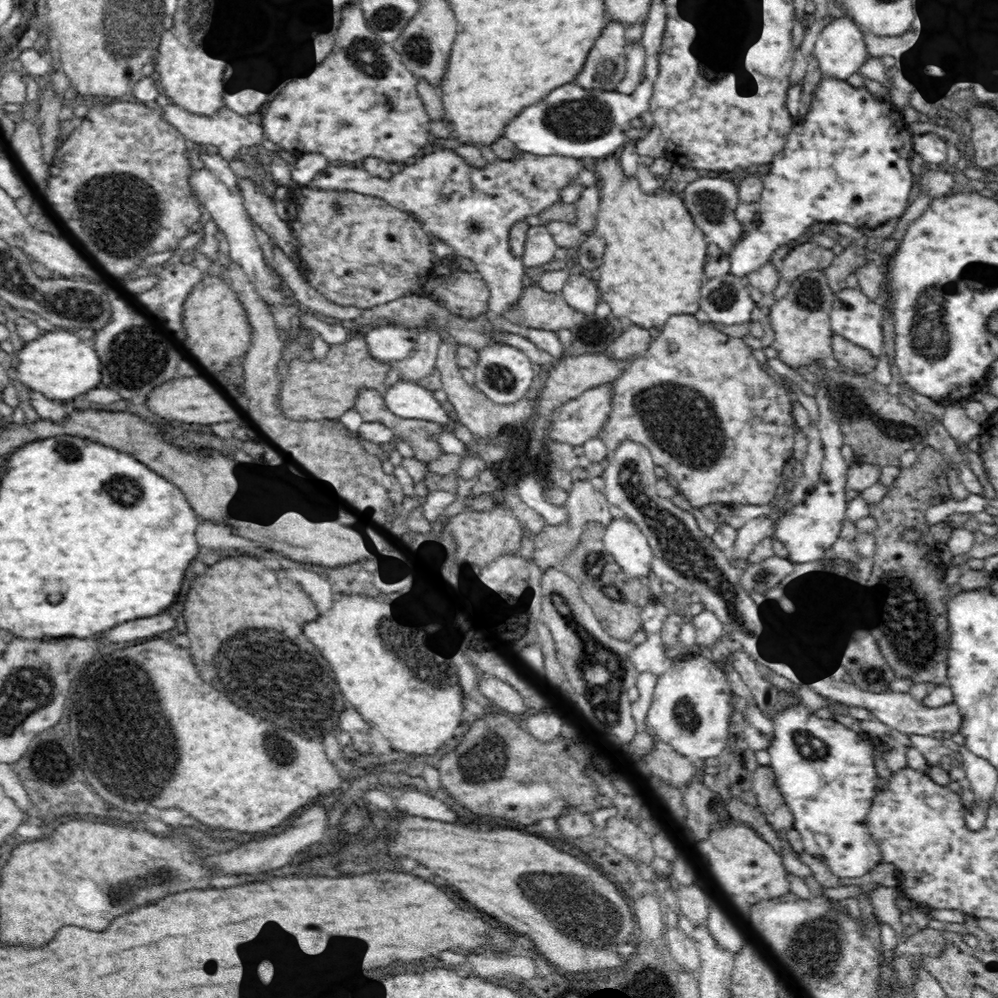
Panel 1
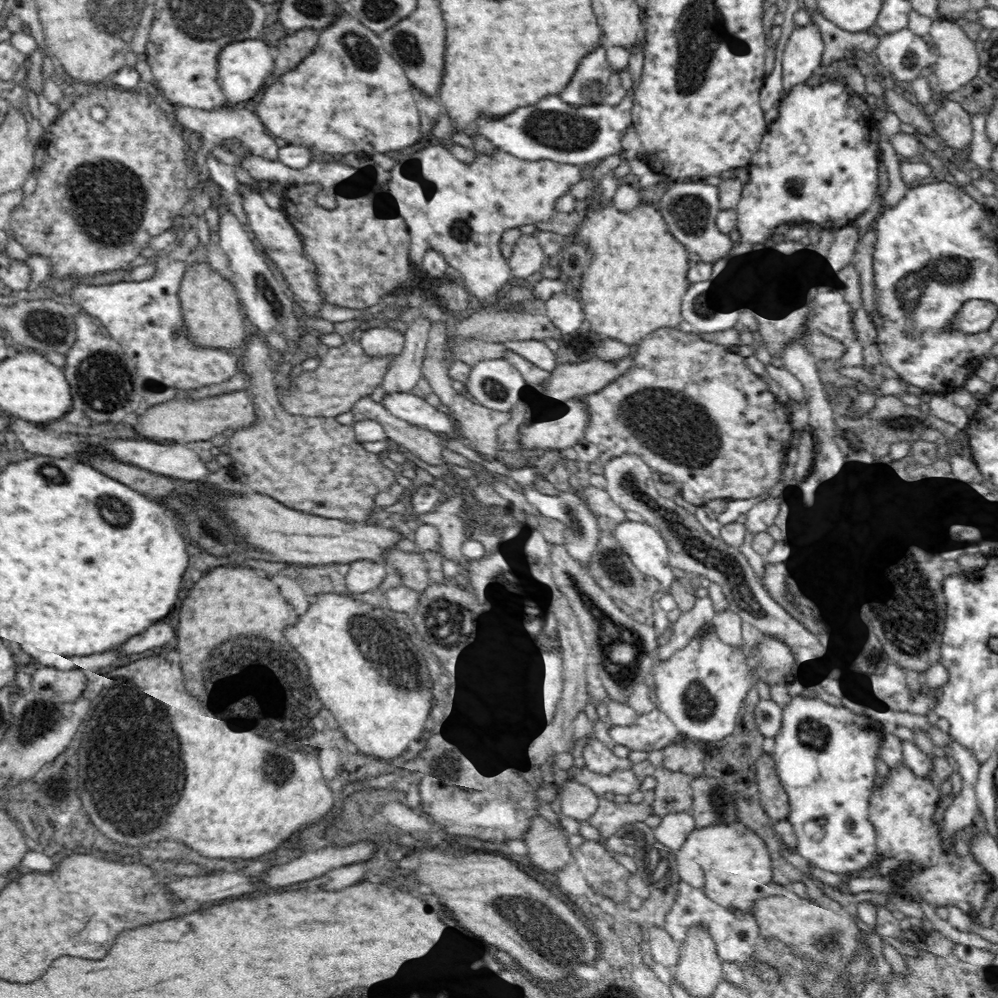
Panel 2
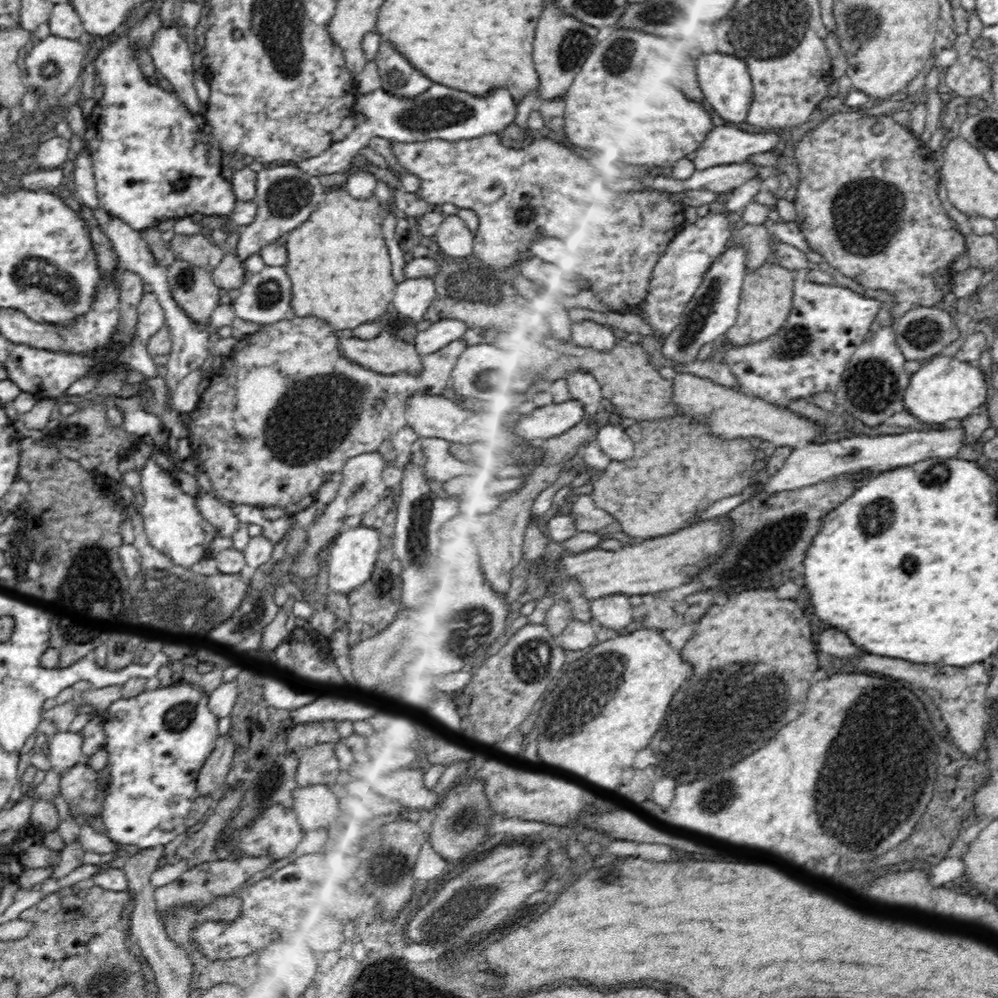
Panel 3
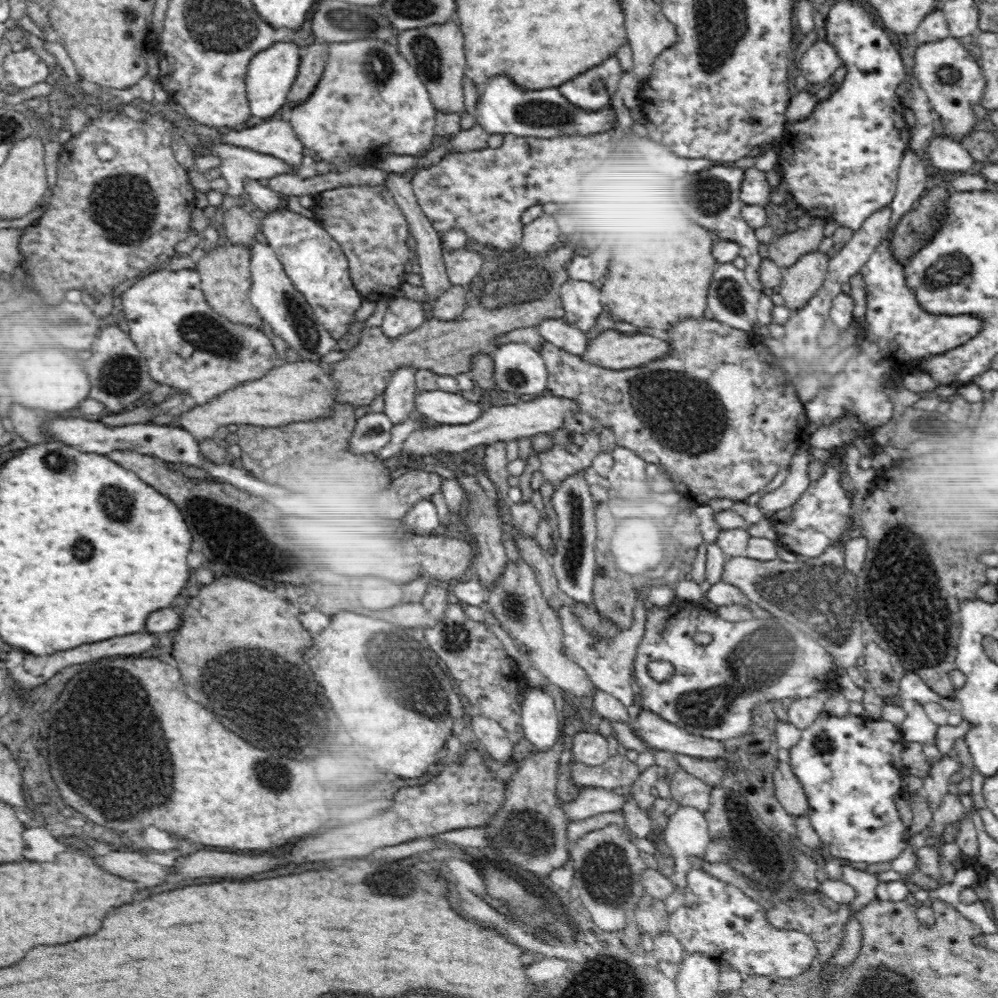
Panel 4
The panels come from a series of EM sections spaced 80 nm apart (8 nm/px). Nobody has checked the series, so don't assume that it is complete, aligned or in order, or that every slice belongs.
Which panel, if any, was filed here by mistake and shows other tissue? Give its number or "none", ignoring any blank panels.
none

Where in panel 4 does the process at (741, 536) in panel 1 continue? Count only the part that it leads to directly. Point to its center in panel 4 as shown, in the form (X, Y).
(797, 483)

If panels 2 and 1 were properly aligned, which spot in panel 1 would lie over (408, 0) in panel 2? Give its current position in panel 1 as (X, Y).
(419, 5)

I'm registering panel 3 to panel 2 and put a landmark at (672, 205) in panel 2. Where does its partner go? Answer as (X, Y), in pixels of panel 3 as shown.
(304, 189)

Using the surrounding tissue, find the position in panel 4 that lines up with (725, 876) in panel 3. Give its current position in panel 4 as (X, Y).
(277, 892)

